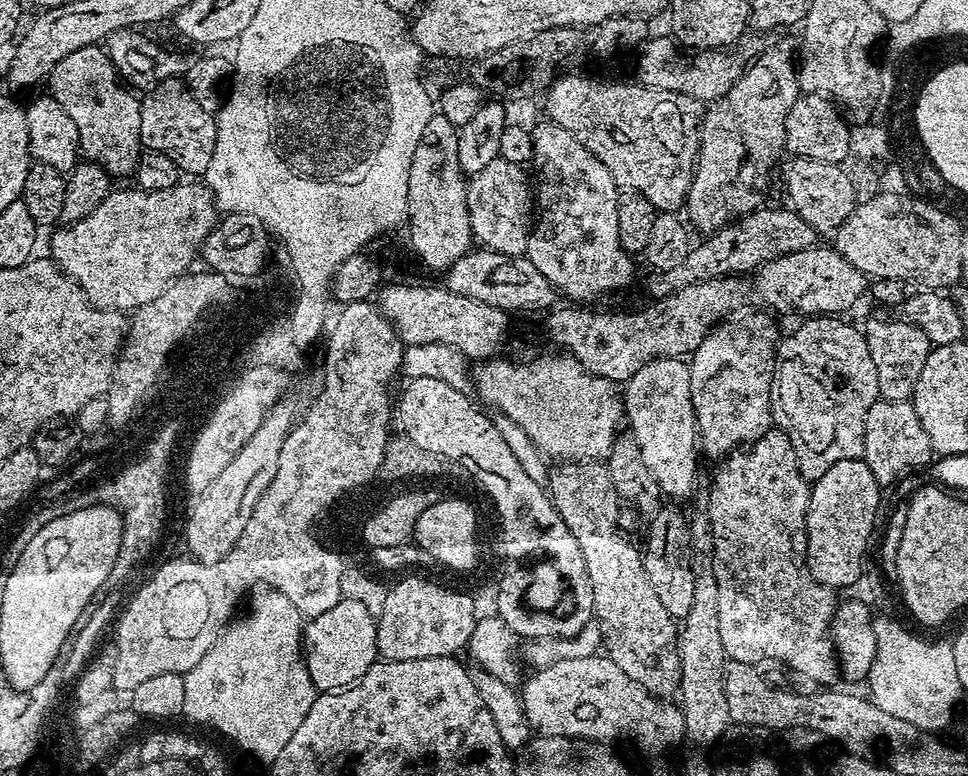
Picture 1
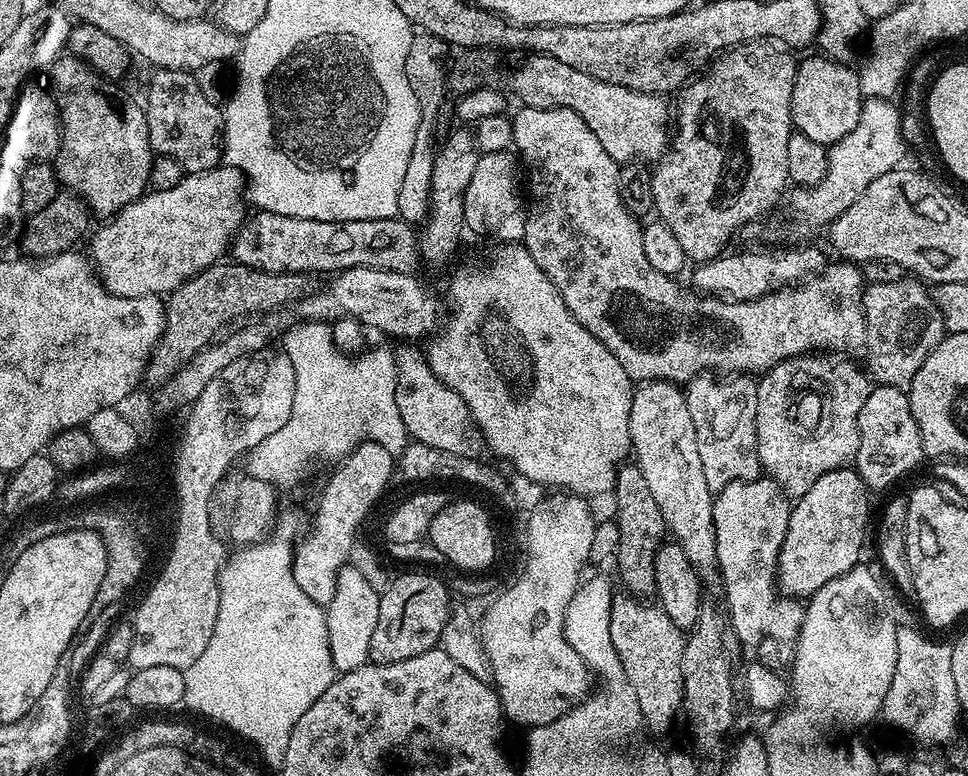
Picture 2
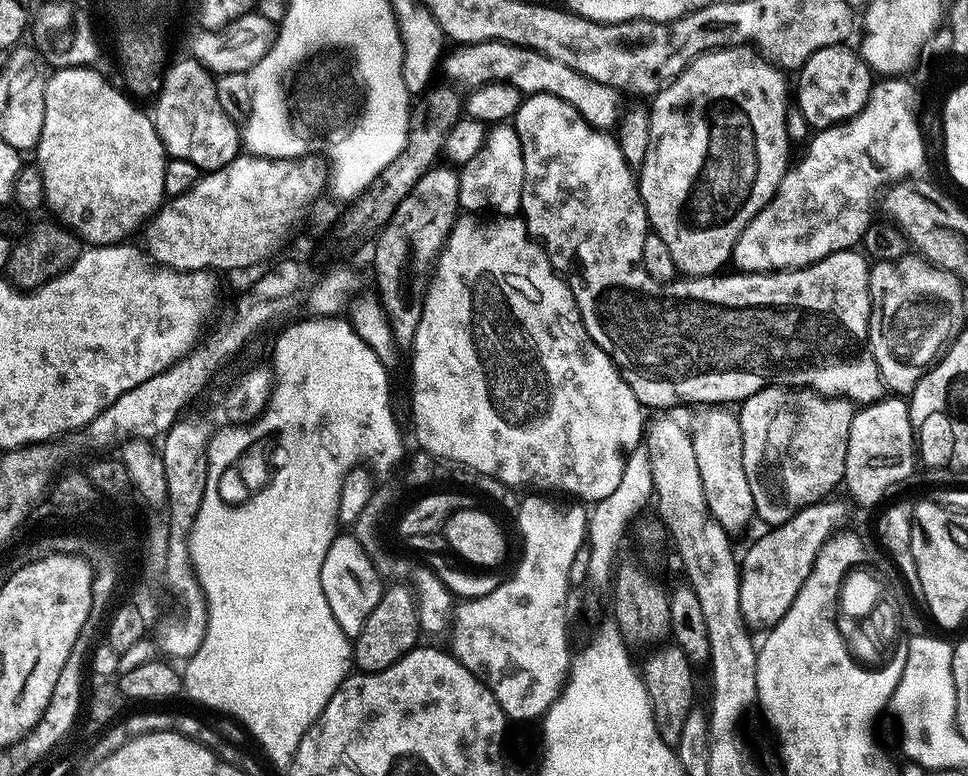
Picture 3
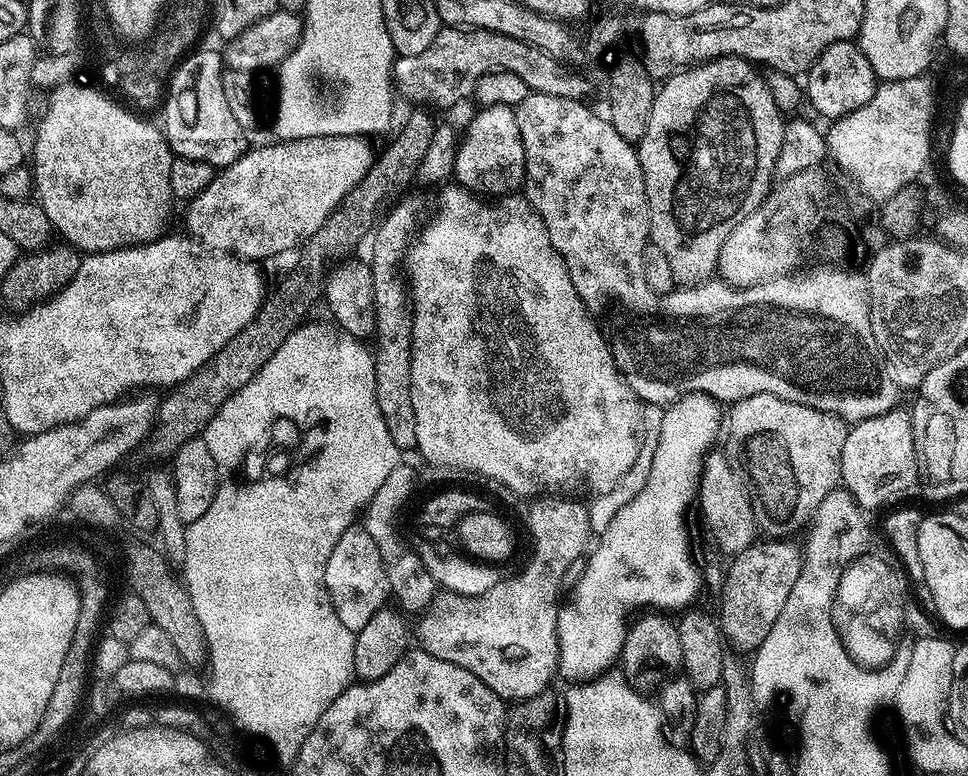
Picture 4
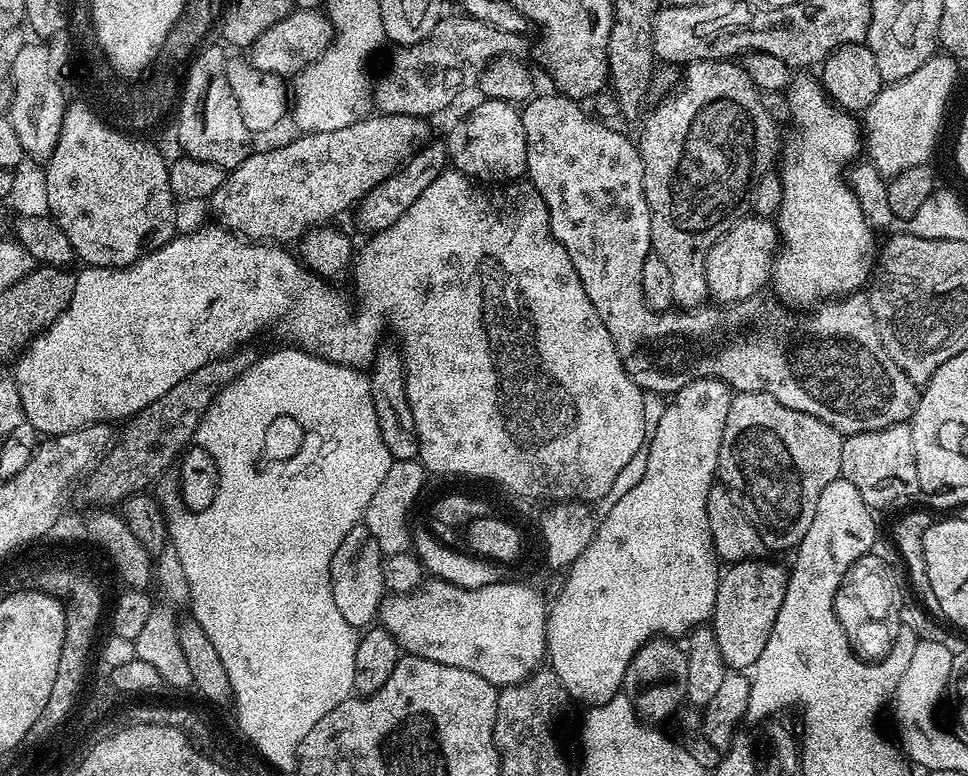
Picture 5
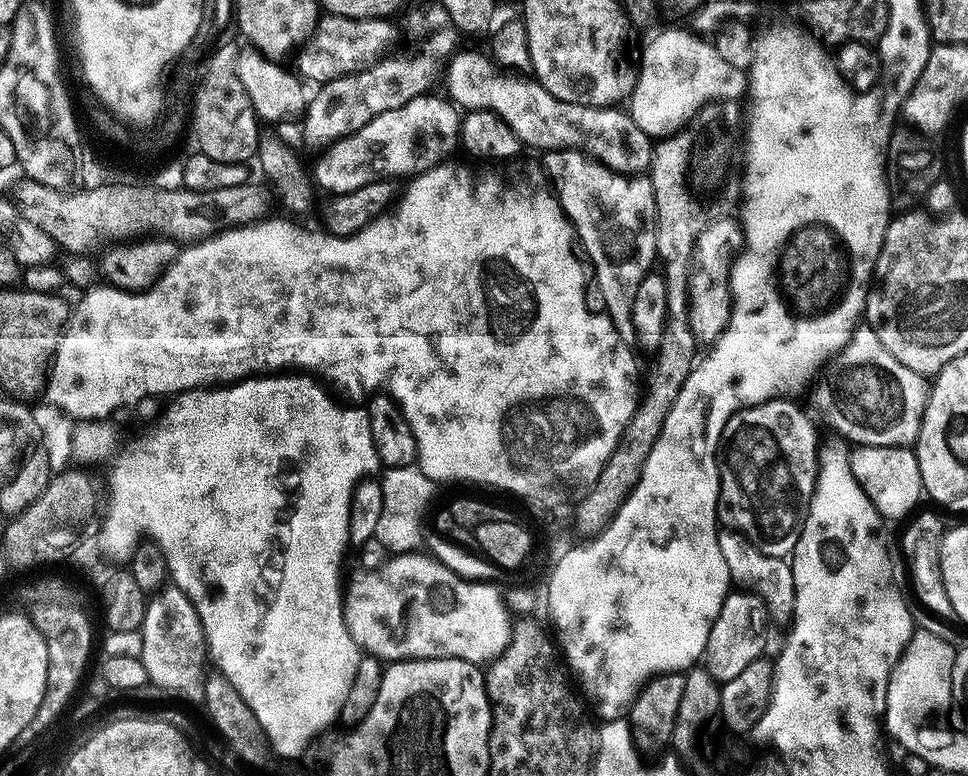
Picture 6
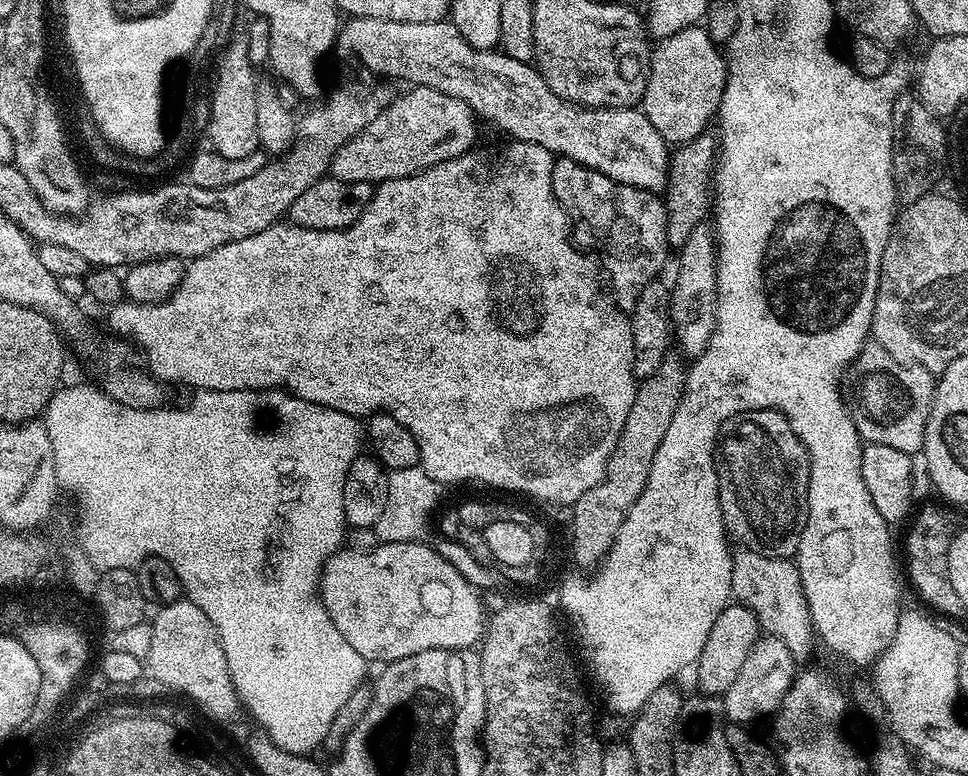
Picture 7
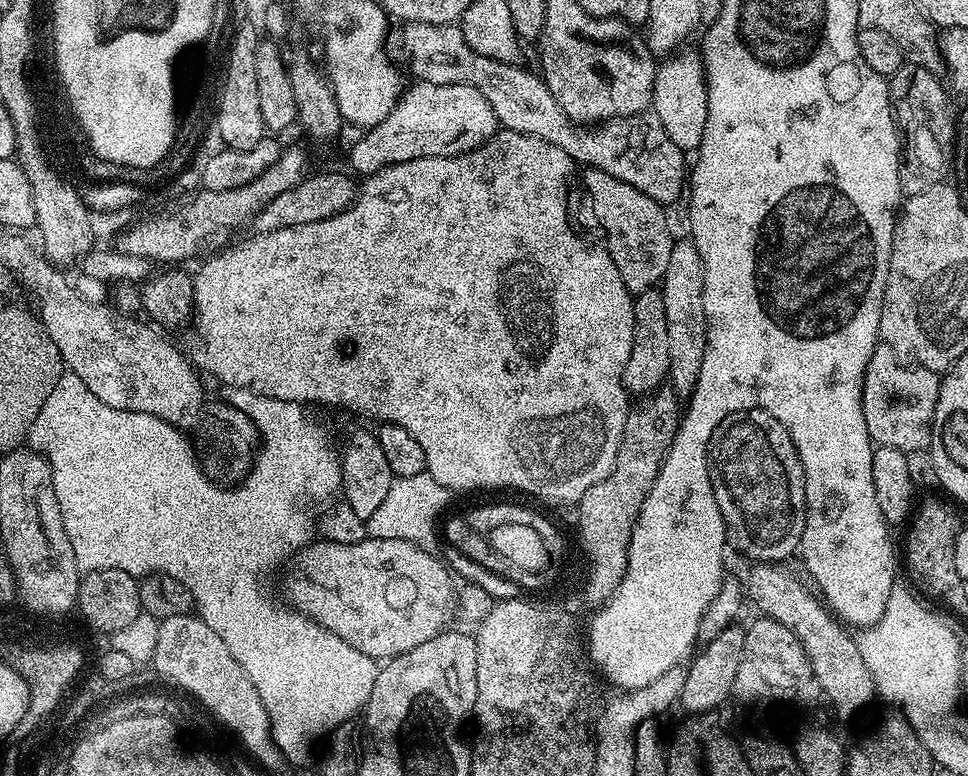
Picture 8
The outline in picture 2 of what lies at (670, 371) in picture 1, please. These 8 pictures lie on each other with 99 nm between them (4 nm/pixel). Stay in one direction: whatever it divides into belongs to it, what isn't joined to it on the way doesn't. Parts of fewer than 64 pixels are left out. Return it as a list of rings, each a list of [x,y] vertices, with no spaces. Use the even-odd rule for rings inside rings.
[[[654,380],[641,383],[633,391],[630,406],[631,451],[646,482],[650,482],[650,494],[654,494],[658,510],[662,510],[662,518],[671,539],[680,545],[705,585],[719,585],[721,579],[716,562],[716,531],[712,513],[714,493],[706,486],[706,474],[702,474],[702,458],[698,458],[698,438],[694,434],[694,422],[690,422],[687,395],[676,388],[679,387],[667,380]]]

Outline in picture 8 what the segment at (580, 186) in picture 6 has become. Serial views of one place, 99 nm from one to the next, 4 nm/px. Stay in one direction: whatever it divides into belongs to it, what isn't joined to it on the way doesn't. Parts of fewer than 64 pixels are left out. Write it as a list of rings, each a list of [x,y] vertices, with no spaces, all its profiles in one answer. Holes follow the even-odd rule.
[[[588,166],[583,172],[584,188],[592,199],[592,212],[604,231],[605,242],[608,243],[606,254],[612,259],[612,265],[618,270],[629,293],[647,292],[653,286],[659,285],[668,268],[674,243],[674,236],[668,233],[665,209],[654,202],[654,198],[642,194],[642,190],[602,170]]]

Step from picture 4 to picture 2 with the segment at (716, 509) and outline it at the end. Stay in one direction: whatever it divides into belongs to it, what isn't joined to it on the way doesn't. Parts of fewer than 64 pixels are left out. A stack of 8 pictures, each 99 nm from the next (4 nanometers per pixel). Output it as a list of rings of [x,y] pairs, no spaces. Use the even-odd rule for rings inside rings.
[[[705,374],[687,383],[690,422],[694,422],[694,434],[698,438],[698,458],[702,458],[706,486],[714,494],[730,486],[730,482],[754,480],[761,475],[760,460],[756,457],[756,386],[757,381],[744,374],[731,378]]]

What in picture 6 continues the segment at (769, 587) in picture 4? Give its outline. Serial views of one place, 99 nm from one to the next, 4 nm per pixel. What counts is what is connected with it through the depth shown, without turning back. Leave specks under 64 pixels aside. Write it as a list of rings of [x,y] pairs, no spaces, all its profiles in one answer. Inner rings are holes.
[[[752,590],[729,591],[714,619],[702,657],[709,674],[719,682],[738,678],[738,674],[742,674],[750,662],[761,659],[765,655],[764,647],[768,644],[768,624],[768,607],[760,595]]]

